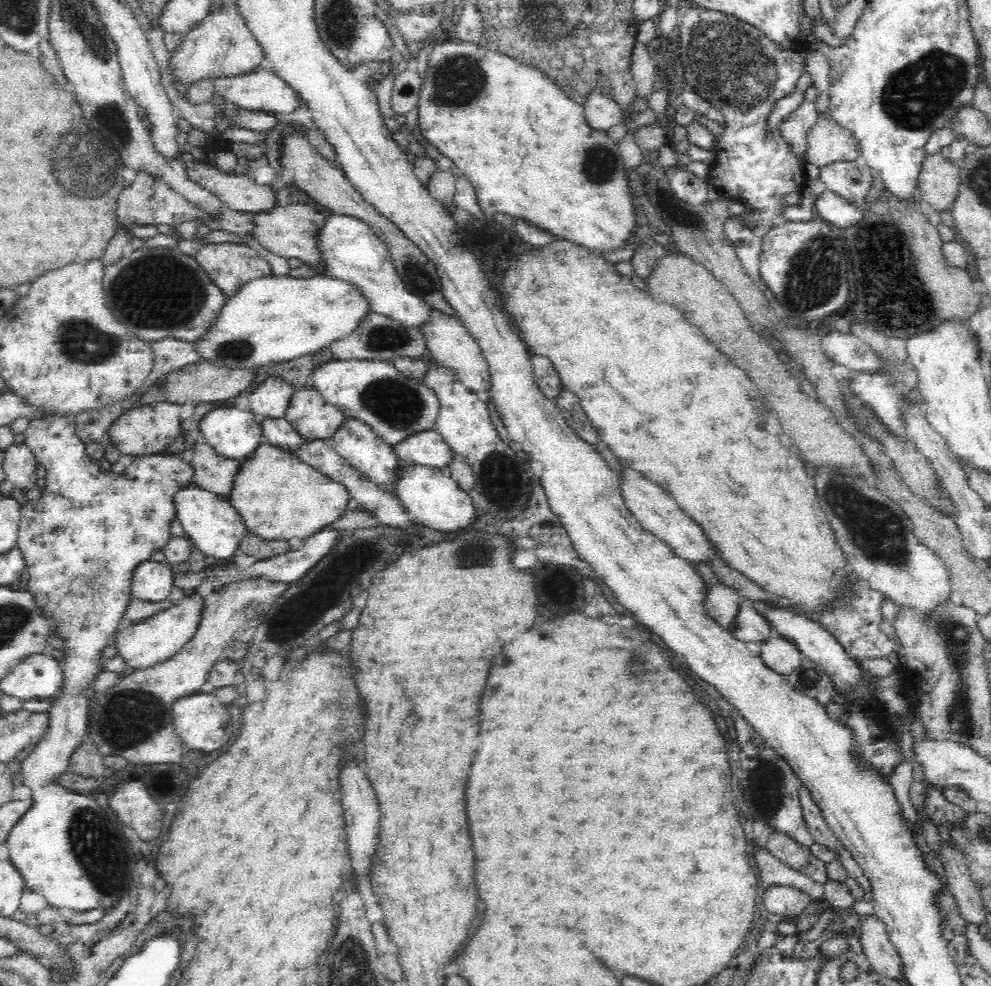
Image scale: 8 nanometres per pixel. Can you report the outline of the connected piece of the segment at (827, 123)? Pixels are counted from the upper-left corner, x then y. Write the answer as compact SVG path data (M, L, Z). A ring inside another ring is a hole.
M821 115L807 132L807 162L818 167L831 162L855 161L861 155L854 132L838 124L834 117Z

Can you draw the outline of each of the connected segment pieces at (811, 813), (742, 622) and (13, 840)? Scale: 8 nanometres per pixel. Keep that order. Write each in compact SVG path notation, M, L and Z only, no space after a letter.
M800 784L797 793L803 810L803 821L814 837L814 842L823 844L838 855L842 841L840 841L840 837L834 835L834 831L824 820L820 807L814 801L814 795L803 784Z
M740 598L740 608L736 616L736 628L732 628L732 635L736 639L747 642L762 642L772 632L772 624L766 616L760 614L751 600Z
M48 416L27 422L25 444L32 449L35 461L46 469L46 486L42 496L29 499L20 507L17 548L28 566L29 581L25 590L33 598L41 618L49 620L51 632L62 640L61 685L51 702L47 715L48 724L43 735L32 747L32 752L21 761L23 784L31 790L32 808L18 820L6 840L9 858L23 874L25 886L55 908L70 908L85 912L96 908L116 906L124 892L129 890L130 872L134 856L130 850L108 850L120 846L124 834L108 820L104 810L92 796L80 795L53 784L53 778L68 770L70 758L76 748L89 742L90 708L94 704L94 682L104 670L104 646L116 640L128 603L132 599L131 582L135 568L150 560L154 552L160 552L173 540L172 520L176 518L174 498L180 490L194 484L194 469L185 452L164 452L130 457L130 466L122 474L100 468L96 470L93 458L85 451L85 443L74 431L75 420L70 416Z

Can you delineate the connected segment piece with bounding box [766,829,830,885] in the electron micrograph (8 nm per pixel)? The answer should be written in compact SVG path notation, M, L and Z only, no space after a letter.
M774 830L769 836L766 848L780 862L808 876L811 880L816 880L822 885L830 881L824 867L825 863L812 855L809 847L798 843L788 833Z

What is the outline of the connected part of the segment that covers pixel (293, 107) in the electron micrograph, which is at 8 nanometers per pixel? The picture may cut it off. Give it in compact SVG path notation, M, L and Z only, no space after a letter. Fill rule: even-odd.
M266 58L259 68L258 72L212 78L214 94L222 97L228 105L236 105L242 110L266 110L276 114L292 114L300 108L303 113L305 112L306 103L304 103L304 99L298 95L298 92L292 90L290 84L275 74Z

